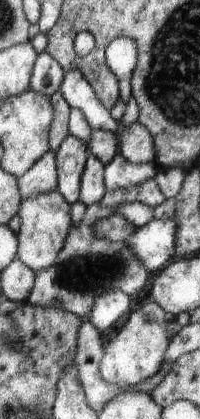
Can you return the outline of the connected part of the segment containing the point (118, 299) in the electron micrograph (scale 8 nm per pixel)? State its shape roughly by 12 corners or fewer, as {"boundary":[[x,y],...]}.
{"boundary":[[123,291],[102,296],[91,322],[103,333],[130,314],[132,300]]}

